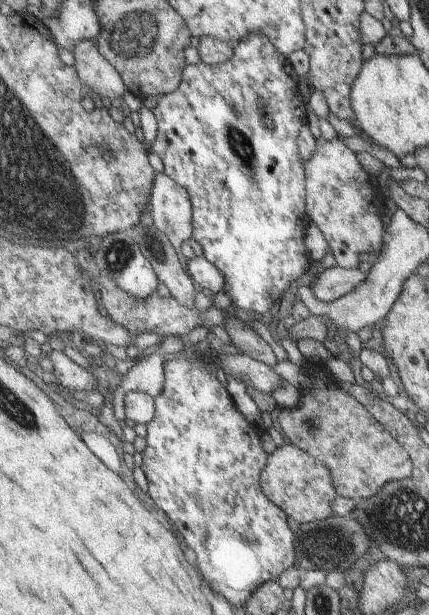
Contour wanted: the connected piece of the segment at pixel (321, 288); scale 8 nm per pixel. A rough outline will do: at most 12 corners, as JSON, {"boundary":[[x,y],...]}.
{"boundary":[[332,266],[308,288],[320,302],[351,291],[366,275]]}

